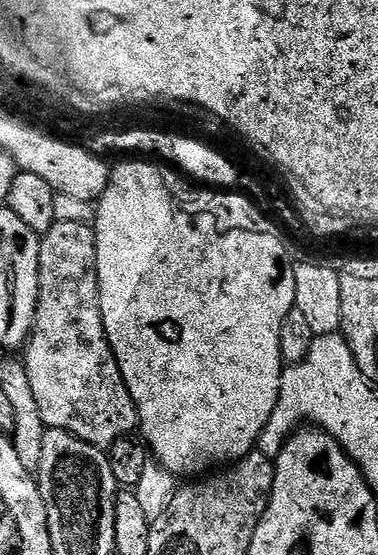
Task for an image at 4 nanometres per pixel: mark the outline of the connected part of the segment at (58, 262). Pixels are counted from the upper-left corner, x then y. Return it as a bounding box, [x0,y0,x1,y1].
[22,222,139,449]

